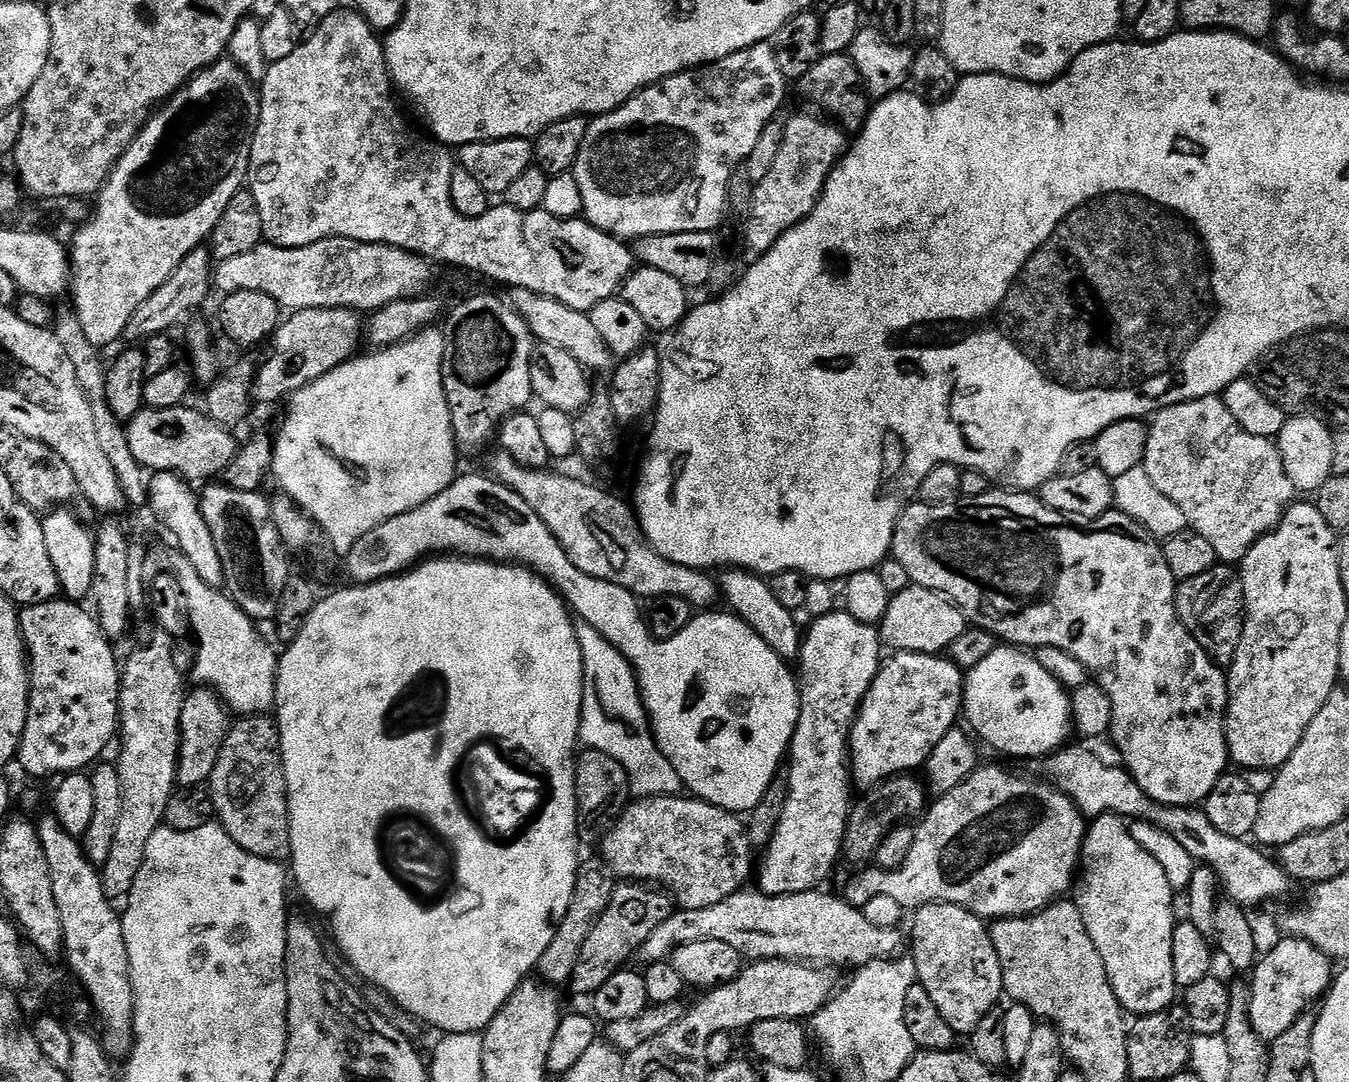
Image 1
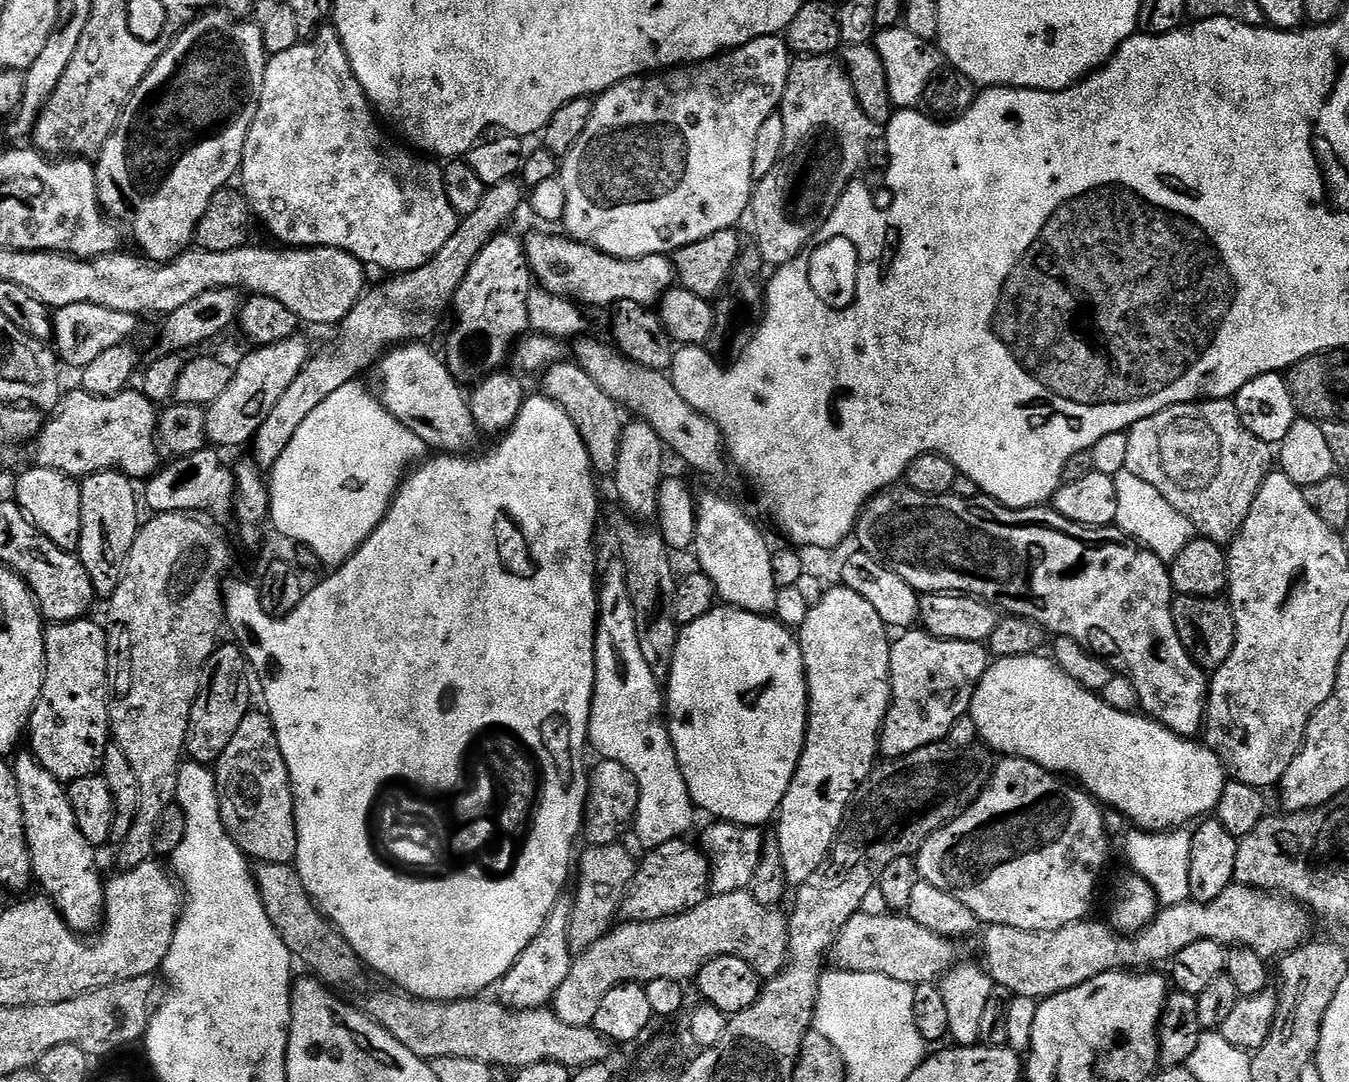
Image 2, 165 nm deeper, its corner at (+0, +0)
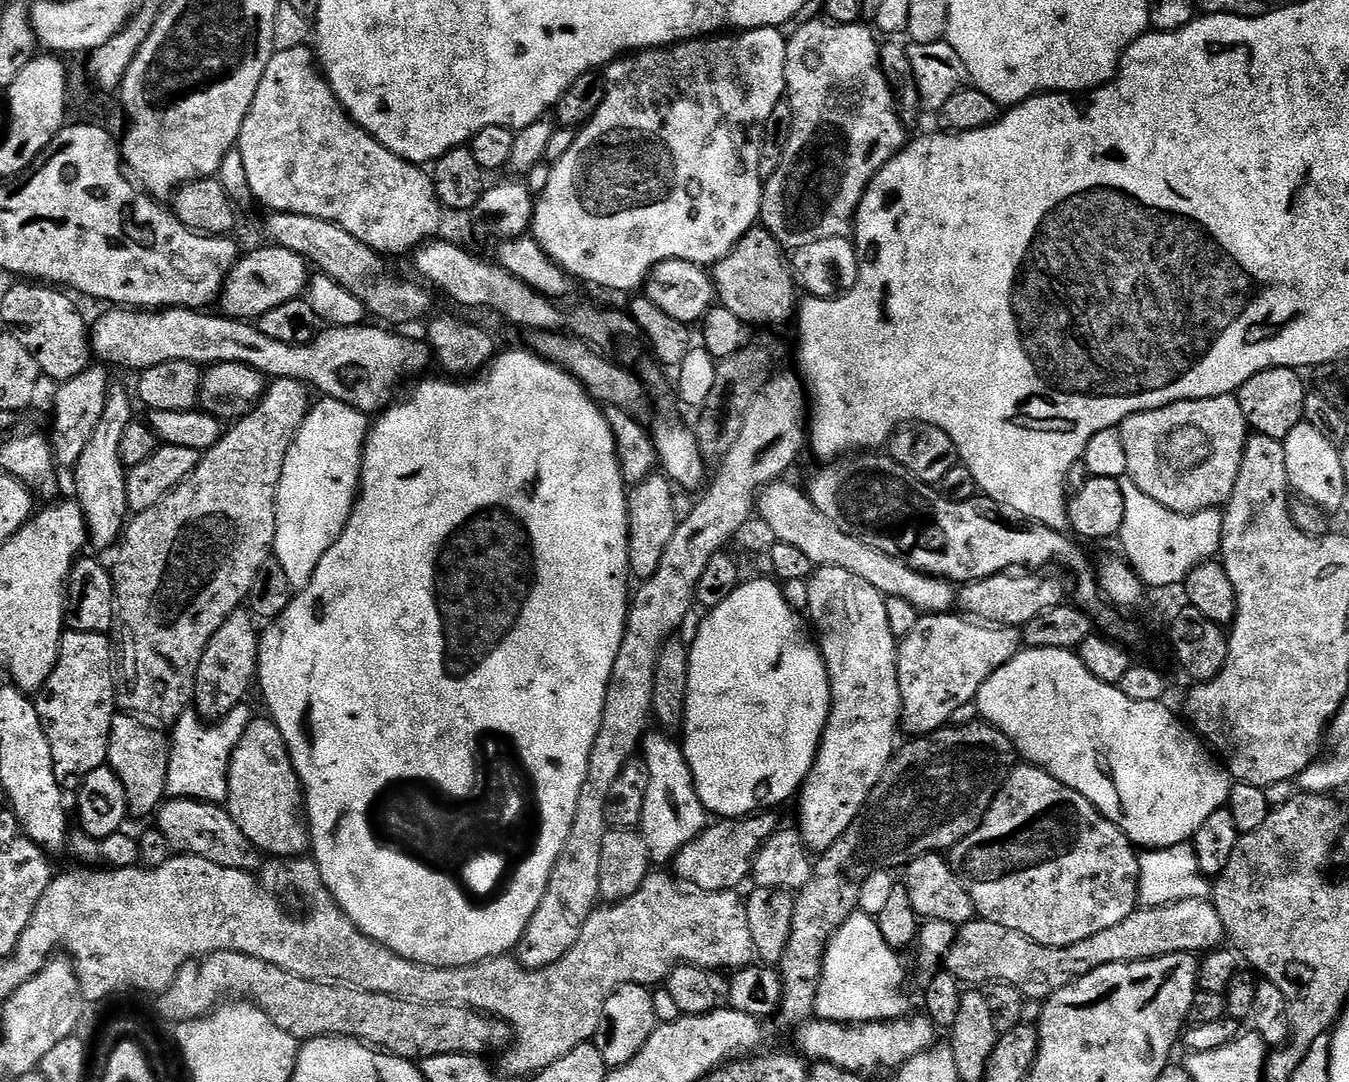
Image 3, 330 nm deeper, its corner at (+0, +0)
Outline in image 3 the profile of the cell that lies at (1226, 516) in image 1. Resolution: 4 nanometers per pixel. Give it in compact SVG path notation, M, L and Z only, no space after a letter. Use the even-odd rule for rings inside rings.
M1235 395L1215 396L1201 400L1183 400L1134 414L1119 424L1122 446L1126 450L1127 475L1154 502L1182 514L1205 512L1211 508L1223 509L1234 494L1242 454L1250 435L1242 406Z

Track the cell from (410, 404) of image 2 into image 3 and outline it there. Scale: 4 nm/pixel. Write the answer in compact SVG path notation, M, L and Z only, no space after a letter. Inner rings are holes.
M119 306L108 310L105 316L100 316L90 328L90 339L92 341L92 355L101 365L113 366L117 364L120 368L133 368L136 374L145 372L148 368L154 366L162 366L162 362L190 362L191 364L198 364L201 366L211 366L213 364L221 364L222 362L238 362L242 366L250 366L254 370L258 370L265 378L275 378L278 380L300 380L303 384L316 388L329 400L337 400L351 408L357 408L358 411L365 414L376 414L381 410L389 407L393 403L394 397L392 395L396 392L396 387L400 384L400 379L403 376L419 377L424 367L427 366L428 360L430 364L430 349L427 343L416 340L403 340L400 336L395 336L395 331L389 330L384 326L376 326L380 328L368 328L369 326L361 326L358 328L345 328L343 326L328 326L317 335L316 339L311 340L309 344L287 344L286 342L274 342L274 338L266 338L266 334L262 334L262 330L255 323L247 320L232 320L229 316L223 314L215 314L216 316L207 316L209 313L204 310L197 310L194 308L165 308L163 310L129 310Z

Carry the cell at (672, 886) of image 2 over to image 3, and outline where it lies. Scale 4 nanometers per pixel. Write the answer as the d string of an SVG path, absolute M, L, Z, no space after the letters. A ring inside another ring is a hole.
M761 810L750 816L720 818L709 823L698 838L691 840L676 855L675 879L702 892L731 892L739 889L739 884L751 877L752 864L760 847L781 827L782 821L776 814L772 810Z

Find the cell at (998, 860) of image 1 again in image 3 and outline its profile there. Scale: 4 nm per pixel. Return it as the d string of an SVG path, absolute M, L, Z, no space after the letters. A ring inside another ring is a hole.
M1027 762L1012 769L978 830L974 830L974 834L962 838L962 842L951 848L950 863L957 878L963 882L964 889L970 894L979 919L1006 926L1006 930L1014 930L1042 946L1051 948L1069 948L1086 938L1094 938L1094 934L1102 934L1102 930L1110 930L1112 926L1126 922L1126 918L1130 918L1130 914L1137 911L1140 899L1140 858L1137 845L1133 844L1126 834L1122 834L1122 830L1118 830L1114 822L1106 819L1090 801L1082 798L1082 794L1070 790L1070 786L1062 786L1062 782Z

